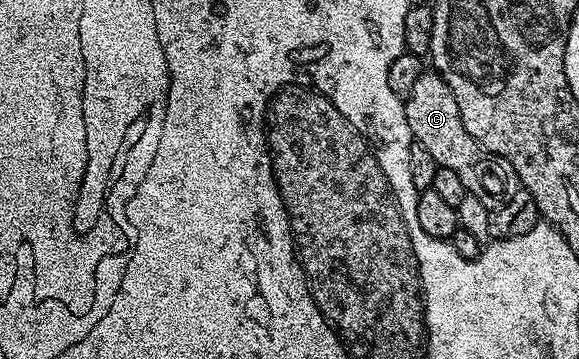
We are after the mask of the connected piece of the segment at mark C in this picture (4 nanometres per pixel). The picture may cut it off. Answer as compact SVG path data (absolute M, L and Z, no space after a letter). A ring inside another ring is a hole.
M422 72L419 80L415 80L415 88L411 88L408 98L404 99L407 124L413 133L413 140L423 144L427 152L437 161L438 166L451 168L463 180L466 191L490 208L503 205L519 189L517 173L506 158L498 154L490 154L481 149L479 143L463 128L463 120L459 116L459 104L455 104L455 96L451 88L436 72Z

